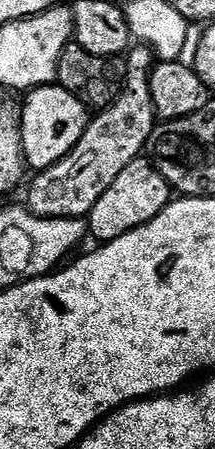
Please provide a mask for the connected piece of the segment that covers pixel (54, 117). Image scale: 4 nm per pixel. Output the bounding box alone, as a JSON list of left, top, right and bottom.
[19,85,90,172]

